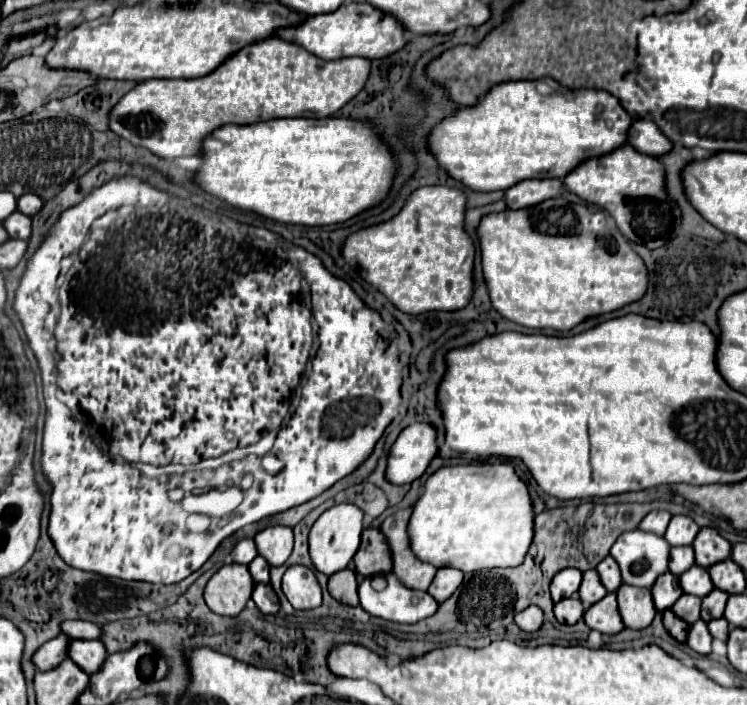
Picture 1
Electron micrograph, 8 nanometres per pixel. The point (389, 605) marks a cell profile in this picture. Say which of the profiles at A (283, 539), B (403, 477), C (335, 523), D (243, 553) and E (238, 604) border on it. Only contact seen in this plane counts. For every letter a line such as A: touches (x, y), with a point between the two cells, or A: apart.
A: apart
B: apart
C: apart
D: apart
E: apart

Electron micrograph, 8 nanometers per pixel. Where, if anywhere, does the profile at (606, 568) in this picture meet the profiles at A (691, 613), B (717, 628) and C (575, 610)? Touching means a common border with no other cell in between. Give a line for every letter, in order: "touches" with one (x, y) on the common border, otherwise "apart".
A: apart
B: apart
C: apart

